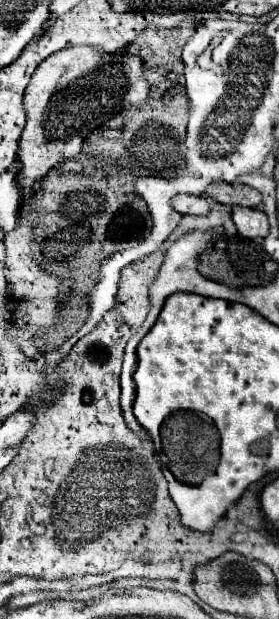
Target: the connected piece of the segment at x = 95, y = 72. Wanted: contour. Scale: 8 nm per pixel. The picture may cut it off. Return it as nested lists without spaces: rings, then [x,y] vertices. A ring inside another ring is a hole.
[[[72,46],[72,48],[64,48],[64,50],[60,50],[60,52],[52,54],[52,56],[48,56],[44,62],[40,62],[40,66],[34,70],[32,80],[30,80],[30,86],[40,86],[40,90],[36,92],[36,88],[34,88],[34,94],[28,94],[26,100],[24,100],[24,110],[26,110],[28,120],[26,120],[26,126],[24,126],[24,130],[22,130],[22,134],[20,134],[20,142],[18,142],[20,172],[18,172],[18,176],[16,176],[16,182],[18,182],[18,186],[20,186],[20,196],[22,196],[22,200],[28,198],[28,196],[38,188],[38,180],[42,180],[42,178],[48,174],[48,170],[54,168],[54,164],[58,164],[58,162],[62,162],[62,160],[68,160],[68,158],[74,158],[74,156],[80,152],[80,148],[82,148],[84,140],[88,138],[88,134],[90,134],[92,130],[96,130],[96,128],[102,126],[102,116],[118,114],[118,112],[124,110],[128,104],[138,106],[138,104],[144,104],[144,102],[146,102],[148,92],[150,92],[150,84],[142,78],[142,72],[144,72],[144,60],[142,60],[140,56],[134,56],[134,54],[110,54],[110,52],[102,52],[102,50],[96,48],[96,46]]]

